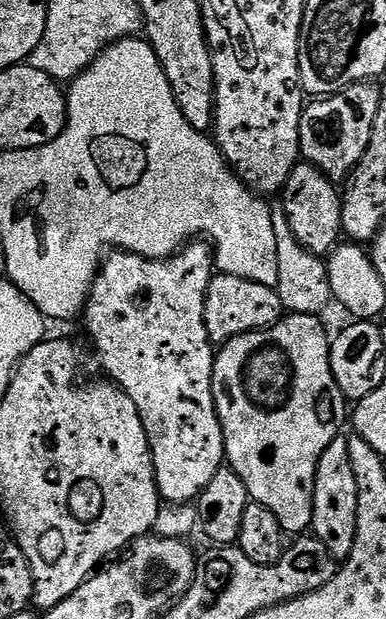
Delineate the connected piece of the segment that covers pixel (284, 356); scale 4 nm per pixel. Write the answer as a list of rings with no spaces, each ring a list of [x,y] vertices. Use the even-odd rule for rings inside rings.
[[[288,313],[281,317],[277,323],[271,323],[269,327],[259,327],[257,331],[242,333],[223,343],[215,352],[216,360],[212,370],[212,396],[216,402],[218,421],[222,425],[222,433],[224,434],[224,458],[227,466],[231,467],[234,473],[238,473],[238,477],[242,477],[242,485],[246,485],[249,500],[270,509],[270,513],[274,513],[274,517],[278,517],[278,525],[281,529],[292,537],[303,536],[312,526],[314,485],[318,473],[318,461],[322,457],[322,453],[326,453],[326,445],[330,445],[330,441],[341,438],[343,431],[340,430],[346,427],[350,419],[349,400],[344,398],[342,389],[338,389],[338,381],[334,381],[334,373],[330,365],[330,357],[332,356],[330,334],[328,335],[327,329],[320,322],[322,319],[318,315]]]

